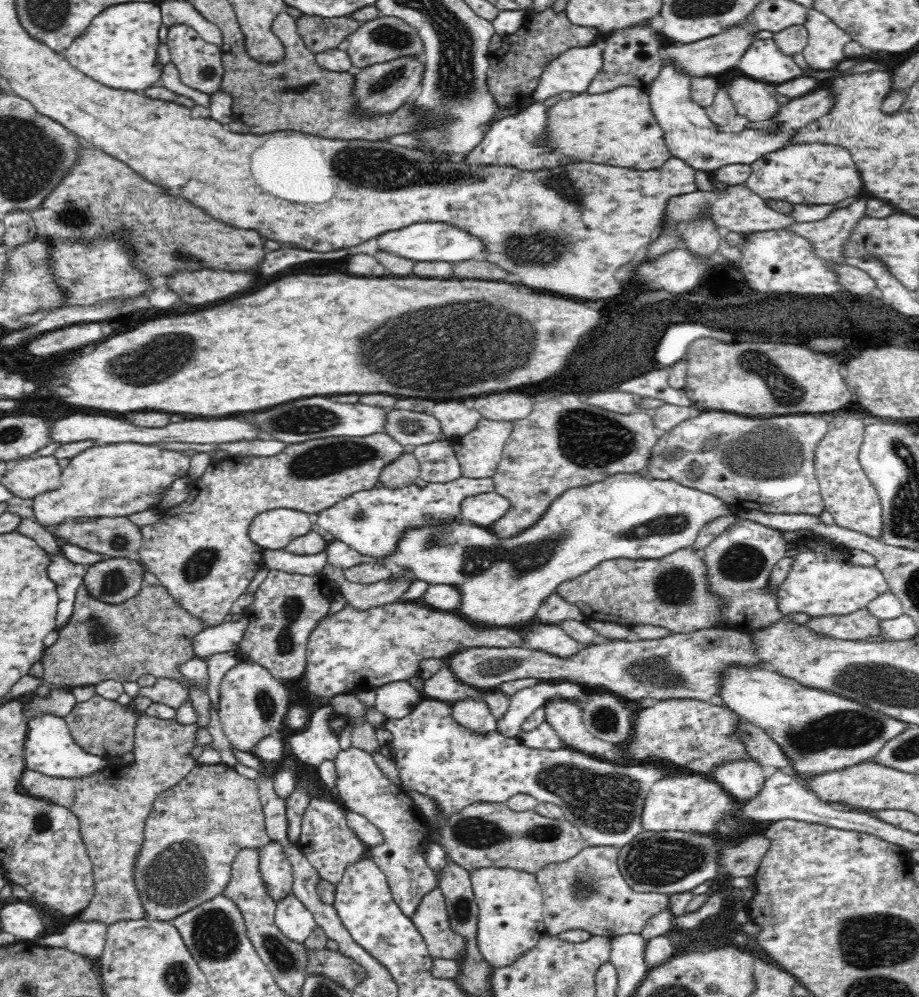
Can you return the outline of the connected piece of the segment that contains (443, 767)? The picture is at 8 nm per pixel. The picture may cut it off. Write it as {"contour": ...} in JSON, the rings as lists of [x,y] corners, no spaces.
{"contour":[[[424,698],[424,700],[420,701],[416,705],[416,708],[414,708],[414,710],[412,710],[412,712],[410,712],[410,714],[408,714],[408,716],[405,716],[404,718],[386,719],[384,727],[390,730],[393,736],[389,745],[395,750],[396,756],[394,757],[394,761],[396,763],[396,768],[398,768],[397,772],[399,773],[399,777],[403,782],[403,786],[405,786],[405,788],[415,790],[420,794],[426,795],[434,799],[434,805],[436,805],[436,808],[434,808],[436,809],[436,812],[434,812],[434,820],[426,820],[431,843],[426,846],[425,861],[426,863],[428,863],[428,867],[430,867],[430,869],[434,871],[434,874],[438,876],[438,880],[441,877],[443,870],[447,867],[448,860],[445,848],[440,843],[438,843],[440,842],[443,824],[450,818],[450,816],[455,815],[457,812],[460,812],[468,805],[474,803],[505,803],[508,799],[511,799],[512,796],[518,793],[530,795],[534,798],[537,798],[540,803],[552,803],[558,805],[567,814],[565,819],[579,829],[581,835],[584,837],[584,840],[586,840],[587,843],[590,843],[594,846],[621,848],[624,845],[628,844],[628,842],[632,842],[632,839],[643,831],[642,811],[644,808],[646,797],[648,796],[652,785],[657,780],[666,777],[666,771],[664,771],[664,769],[660,769],[660,767],[656,767],[648,763],[620,765],[618,763],[613,763],[610,761],[601,761],[600,759],[596,759],[594,757],[591,757],[590,755],[585,755],[584,753],[574,751],[572,750],[572,748],[566,746],[562,746],[556,751],[528,748],[527,745],[523,745],[521,742],[519,742],[516,737],[508,738],[504,736],[498,729],[492,730],[492,732],[486,732],[486,734],[474,732],[469,728],[464,728],[463,724],[458,724],[458,722],[454,720],[450,703],[444,700],[438,700],[436,698]]]}

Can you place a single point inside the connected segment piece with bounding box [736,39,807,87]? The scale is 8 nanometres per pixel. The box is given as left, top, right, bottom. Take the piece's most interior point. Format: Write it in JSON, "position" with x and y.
{"position":[763,61]}

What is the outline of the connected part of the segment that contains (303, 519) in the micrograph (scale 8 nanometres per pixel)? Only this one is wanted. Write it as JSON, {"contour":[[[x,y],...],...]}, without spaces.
{"contour":[[[278,508],[256,516],[249,535],[252,543],[264,550],[281,550],[312,530],[316,530],[316,522],[311,522],[308,513]]]}

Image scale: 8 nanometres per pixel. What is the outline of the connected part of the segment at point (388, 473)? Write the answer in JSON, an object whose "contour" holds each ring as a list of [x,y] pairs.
{"contour":[[[406,448],[396,460],[383,468],[379,481],[384,487],[398,489],[413,484],[420,471],[420,463],[413,455],[412,448]]]}

